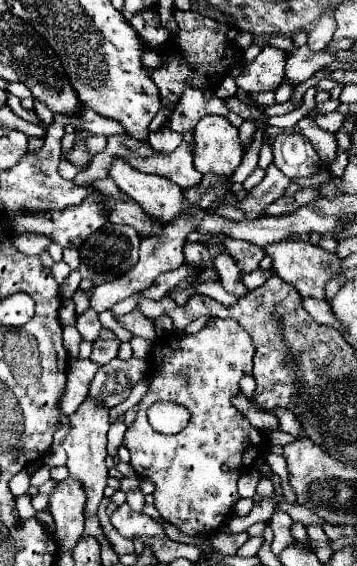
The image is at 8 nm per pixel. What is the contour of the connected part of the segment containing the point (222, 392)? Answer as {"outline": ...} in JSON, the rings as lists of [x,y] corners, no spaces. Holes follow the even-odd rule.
{"outline":[[[207,321],[207,325],[195,333],[195,335],[171,335],[169,339],[157,341],[153,347],[153,353],[149,357],[151,369],[153,369],[153,379],[149,385],[149,391],[139,403],[137,417],[133,419],[131,425],[127,425],[127,431],[123,435],[123,443],[131,453],[131,465],[137,475],[147,477],[153,481],[155,491],[155,507],[161,513],[165,521],[175,525],[177,529],[185,531],[209,531],[215,533],[219,525],[223,525],[229,515],[231,507],[237,503],[239,493],[237,493],[237,479],[241,475],[241,469],[247,469],[253,459],[257,459],[263,449],[267,447],[267,441],[263,433],[255,427],[249,425],[249,421],[231,405],[231,397],[239,393],[239,379],[245,373],[251,373],[253,369],[253,355],[255,355],[255,345],[251,337],[245,333],[243,327],[235,321]],[[163,347],[173,351],[173,355],[161,357]],[[153,401],[175,401],[183,407],[189,407],[191,411],[191,421],[189,425],[177,433],[177,435],[161,435],[151,429],[147,421],[147,407],[151,407]],[[223,465],[227,465],[231,471],[225,473]]]}

